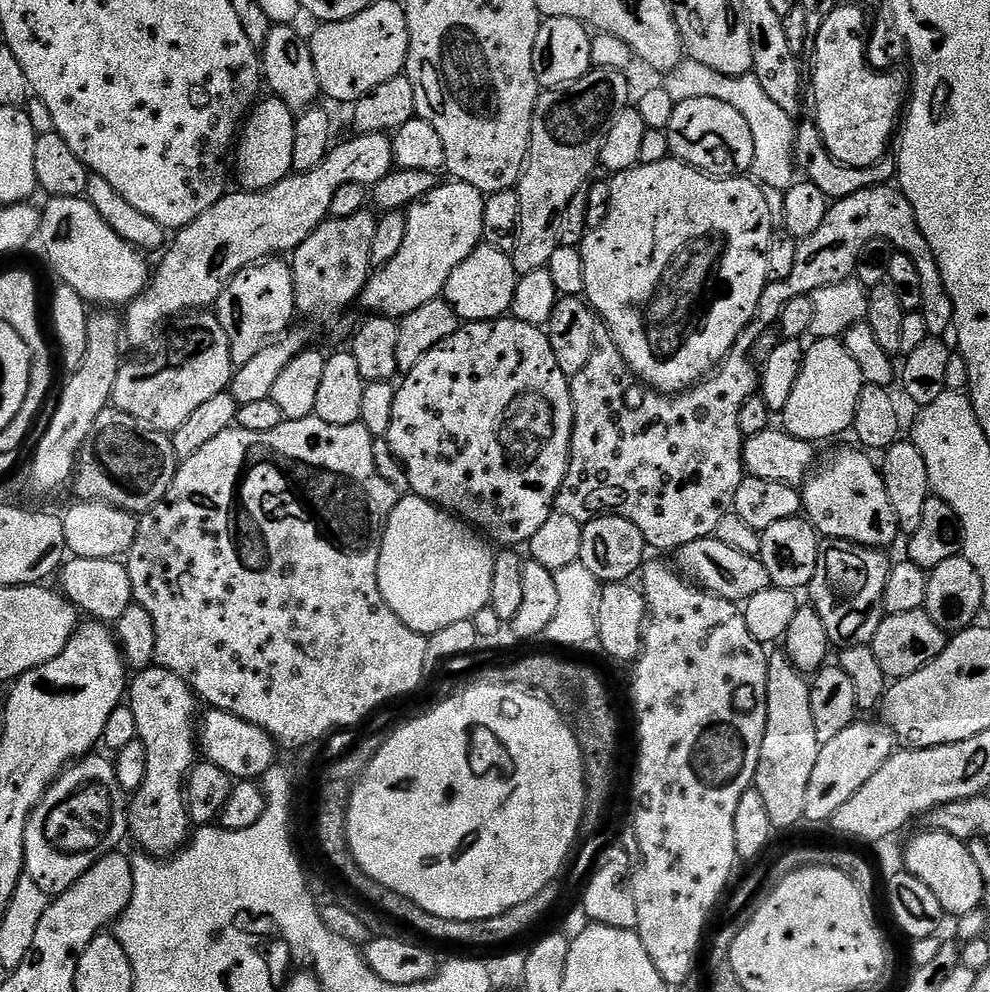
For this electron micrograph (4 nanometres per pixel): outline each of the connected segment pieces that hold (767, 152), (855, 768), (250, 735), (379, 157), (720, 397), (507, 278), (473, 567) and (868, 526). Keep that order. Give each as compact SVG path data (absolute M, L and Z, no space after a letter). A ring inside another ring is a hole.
M690 58L680 61L680 65L663 77L662 86L676 104L681 104L691 96L698 98L718 98L718 102L726 102L746 118L746 126L750 126L750 134L754 134L754 162L751 175L765 189L773 188L777 194L783 194L792 187L798 176L798 169L794 163L792 150L796 141L797 125L793 117L786 114L786 110L778 107L766 95L766 90L758 83L754 75L727 76L710 70L710 66L702 66L702 62L694 62Z
M857 722L846 726L842 734L837 734L831 742L820 745L818 762L810 774L810 787L806 790L806 810L804 820L820 824L831 821L832 815L854 798L858 790L869 778L882 770L882 766L892 756L894 737L887 724L863 724ZM893 744L893 745L892 745Z
M208 708L198 720L198 748L204 751L203 759L218 766L233 781L259 781L277 763L278 745L265 728L254 726L226 710Z
M361 132L353 137L353 140L344 140L341 144L339 141L329 148L324 161L314 166L314 170L290 174L282 182L264 188L260 192L229 191L221 200L214 202L214 206L210 206L206 214L194 218L194 222L179 229L173 235L176 237L173 240L171 237L166 251L159 257L160 269L157 272L155 269L147 288L127 305L128 317L125 315L122 320L122 332L127 343L129 340L134 347L140 348L155 334L156 328L162 327L164 320L170 319L171 316L179 318L197 310L211 309L223 294L225 284L243 268L295 252L298 246L302 246L302 242L306 242L306 238L310 238L310 234L314 234L314 230L318 230L320 224L329 219L330 198L334 190L338 190L338 186L347 184L371 186L382 182L382 178L386 178L386 174L394 170L392 136Z
M896 186L858 190L858 194L850 194L835 201L829 207L826 218L822 218L822 226L818 226L818 230L814 230L810 238L799 241L790 278L782 278L782 282L770 282L765 286L760 308L746 330L738 334L736 344L726 354L726 358L720 361L711 375L700 383L693 384L691 388L675 394L665 394L649 388L628 369L628 363L612 340L607 324L598 322L594 326L596 349L592 352L590 362L586 362L586 366L578 370L578 374L570 380L574 402L574 430L570 442L570 462L560 493L556 495L555 511L570 514L570 518L581 522L595 520L597 516L626 518L634 522L638 530L642 530L645 545L649 549L657 548L660 551L657 553L660 554L672 554L690 542L709 539L715 533L718 522L722 522L722 518L733 511L738 486L742 486L746 475L746 437L742 430L738 430L738 413L751 396L757 395L760 387L760 372L757 365L752 363L750 355L754 342L758 342L758 338L762 338L762 334L779 321L786 302L799 296L811 296L814 290L822 286L849 279L855 273L862 246L866 246L871 240L884 240L895 251L907 252L914 266L918 266L918 274L922 278L922 302L918 311L926 318L929 337L947 337L947 332L949 335L953 327L950 294L946 294L938 262L934 262L934 254L926 238L922 238L922 230L918 230L918 222L914 218L910 202Z
M481 243L479 248L472 251L470 258L466 258L466 262L450 274L442 299L458 313L461 321L499 320L512 311L517 279L511 255L493 244Z
M407 495L397 499L386 522L378 558L378 590L382 590L386 606L390 606L390 610L394 610L394 614L398 614L398 618L410 626L410 630L431 634L451 626L453 622L471 620L478 614L478 610L489 607L490 582L494 582L496 557L489 541L473 531L463 520L437 508L421 496Z
M852 448L834 453L832 461L825 468L817 467L803 481L803 515L821 537L849 540L851 544L888 550L896 536L901 535L894 506L890 506L890 494L886 494L884 478L877 461L875 464L867 451Z

